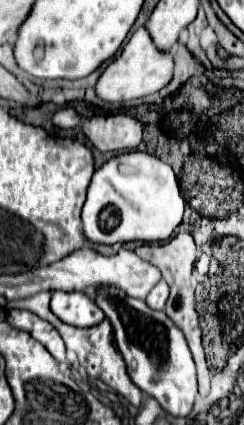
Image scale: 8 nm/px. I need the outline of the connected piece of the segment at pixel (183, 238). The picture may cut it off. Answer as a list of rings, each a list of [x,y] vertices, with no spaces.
[[[179,233],[175,235],[173,239],[169,239],[167,243],[163,245],[141,245],[135,249],[135,253],[155,265],[163,279],[167,281],[167,285],[171,287],[171,295],[167,299],[167,315],[169,319],[173,319],[173,323],[177,323],[177,327],[185,333],[187,337],[187,343],[189,343],[189,349],[193,353],[193,359],[195,359],[195,365],[197,365],[197,379],[199,379],[199,393],[205,397],[209,393],[209,379],[211,379],[211,371],[207,367],[207,361],[205,361],[205,351],[203,351],[203,345],[201,345],[201,327],[199,327],[199,315],[195,311],[195,283],[191,281],[191,273],[193,273],[193,265],[199,257],[197,253],[197,247],[195,247],[195,241],[189,233]]]

